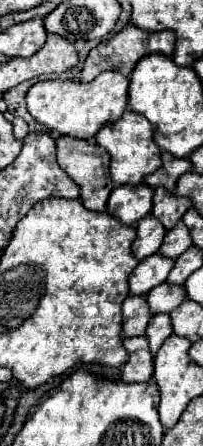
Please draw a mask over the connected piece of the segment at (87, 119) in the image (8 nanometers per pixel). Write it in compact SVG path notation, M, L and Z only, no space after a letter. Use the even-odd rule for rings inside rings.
M105 71L89 83L59 81L59 79L37 81L27 91L27 109L39 123L43 123L53 133L79 139L93 139L101 127L117 121L125 113L127 87L129 79L115 71Z

